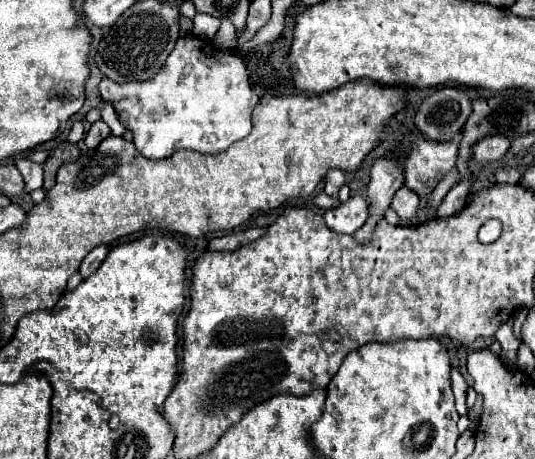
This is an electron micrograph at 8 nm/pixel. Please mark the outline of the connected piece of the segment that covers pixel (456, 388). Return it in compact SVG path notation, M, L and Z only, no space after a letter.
M457 368L451 370L451 380L453 380L453 392L455 392L457 412L459 414L467 414L467 404L465 404L465 398L467 398L467 382L465 382L465 378L461 376L461 372Z

